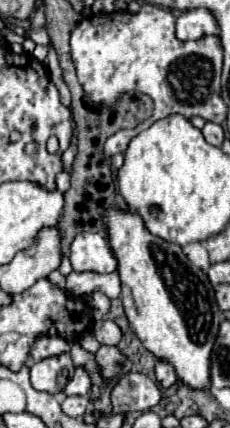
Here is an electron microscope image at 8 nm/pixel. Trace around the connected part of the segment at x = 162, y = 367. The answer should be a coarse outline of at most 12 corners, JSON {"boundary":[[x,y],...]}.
{"boundary":[[158,360],[154,366],[156,380],[164,388],[178,380],[172,364]]}

